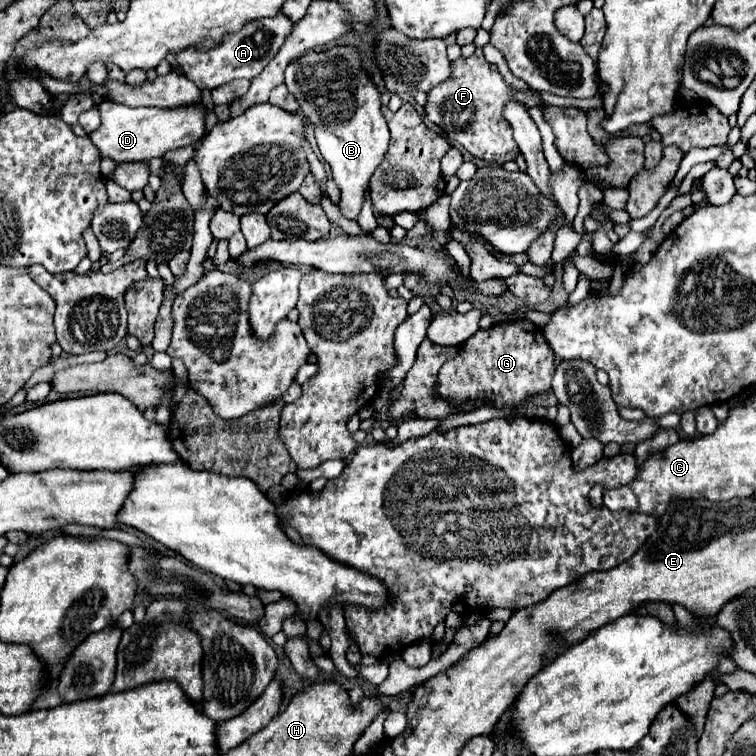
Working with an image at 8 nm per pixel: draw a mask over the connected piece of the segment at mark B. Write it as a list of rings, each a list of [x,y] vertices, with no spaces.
[[[335,46],[325,52],[309,52],[289,62],[285,86],[297,98],[301,114],[313,126],[319,152],[331,166],[331,174],[341,188],[339,208],[345,218],[355,220],[369,178],[381,164],[389,144],[389,128],[381,114],[381,92],[371,76],[361,68],[357,46]]]

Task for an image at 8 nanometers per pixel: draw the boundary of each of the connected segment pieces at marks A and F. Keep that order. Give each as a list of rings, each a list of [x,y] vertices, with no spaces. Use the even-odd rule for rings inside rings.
[[[279,12],[277,16],[271,16],[271,18],[251,20],[239,32],[225,34],[217,48],[211,48],[211,50],[199,50],[197,46],[183,48],[183,52],[177,54],[177,64],[181,66],[183,74],[189,80],[193,80],[199,88],[213,90],[217,86],[223,86],[223,84],[235,80],[235,78],[253,80],[271,62],[271,58],[279,52],[279,48],[287,40],[287,36],[293,32],[293,26],[295,24],[291,22],[291,18],[287,20],[287,16],[283,12]]]
[[[477,48],[473,56],[451,62],[451,76],[427,94],[425,114],[447,134],[449,140],[459,142],[471,156],[485,162],[503,164],[507,160],[515,160],[519,154],[511,126],[501,114],[503,104],[511,100],[511,96],[515,96],[515,90],[505,84],[499,72],[489,68],[483,52]]]

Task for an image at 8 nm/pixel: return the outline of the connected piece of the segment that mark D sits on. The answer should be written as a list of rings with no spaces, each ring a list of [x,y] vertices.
[[[109,100],[99,106],[101,126],[89,134],[101,156],[119,162],[145,162],[161,158],[167,150],[177,150],[195,144],[205,134],[205,106],[201,102],[177,108],[127,108]]]

